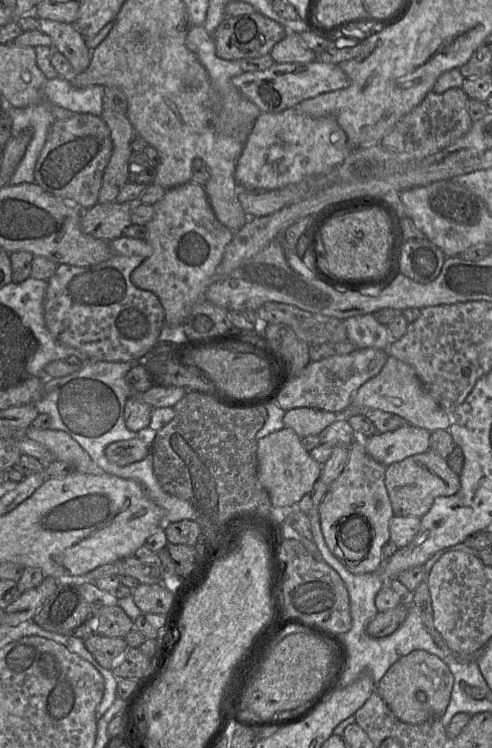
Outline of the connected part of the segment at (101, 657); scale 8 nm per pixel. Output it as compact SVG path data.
M95 633L84 639L84 645L95 660L108 670L112 670L116 661L129 648L124 638L106 637Z

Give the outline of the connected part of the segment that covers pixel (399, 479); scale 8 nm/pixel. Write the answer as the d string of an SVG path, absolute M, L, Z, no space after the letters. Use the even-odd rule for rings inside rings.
M432 450L389 465L385 485L394 515L417 518L422 518L430 510L436 498L453 496L461 488L460 476L452 471L446 459Z

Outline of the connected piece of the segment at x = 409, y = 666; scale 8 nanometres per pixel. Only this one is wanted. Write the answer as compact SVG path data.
M415 650L398 659L376 685L394 715L408 724L420 724L431 718L441 718L450 701L454 676L448 665L424 650Z

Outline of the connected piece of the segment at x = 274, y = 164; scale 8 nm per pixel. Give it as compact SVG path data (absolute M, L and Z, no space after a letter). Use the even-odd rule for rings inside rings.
M294 108L279 113L262 112L244 143L235 179L242 190L266 191L330 172L351 153L347 136L333 117L309 117Z

